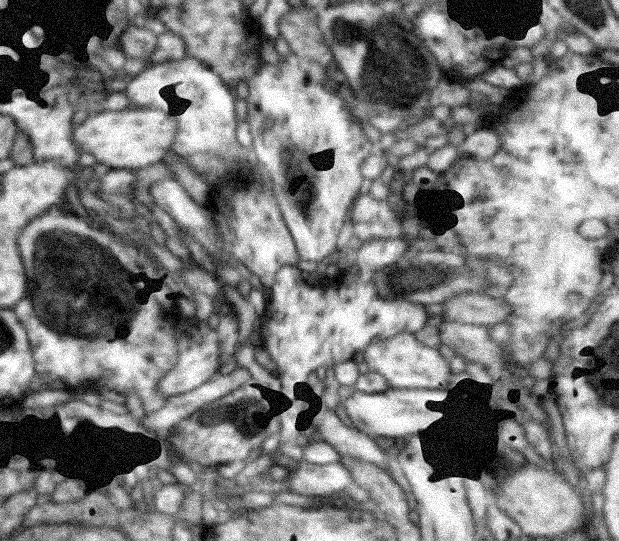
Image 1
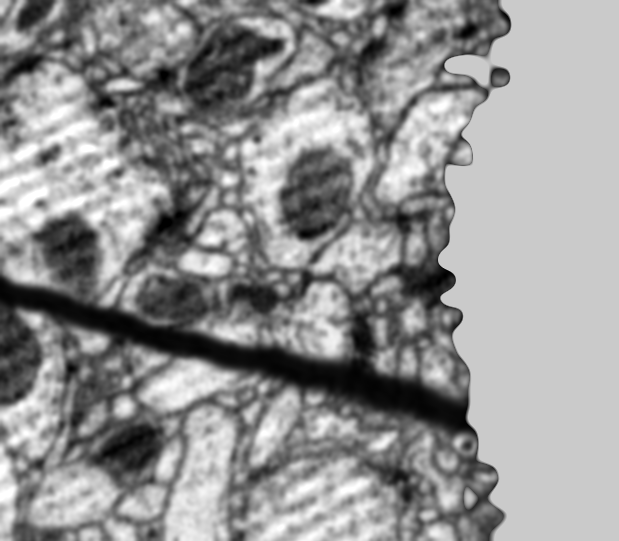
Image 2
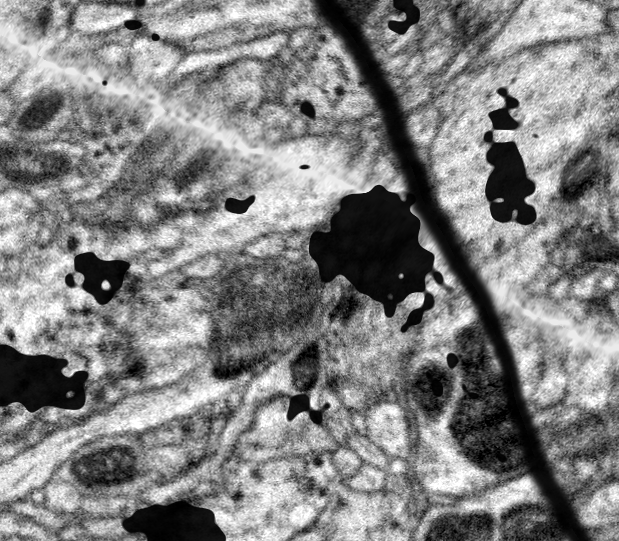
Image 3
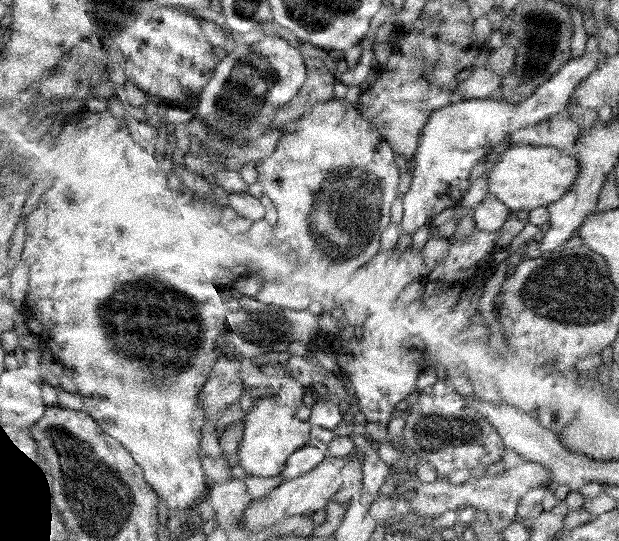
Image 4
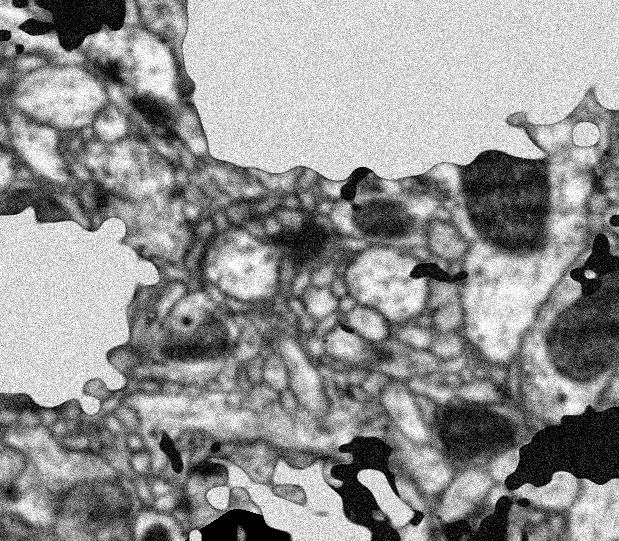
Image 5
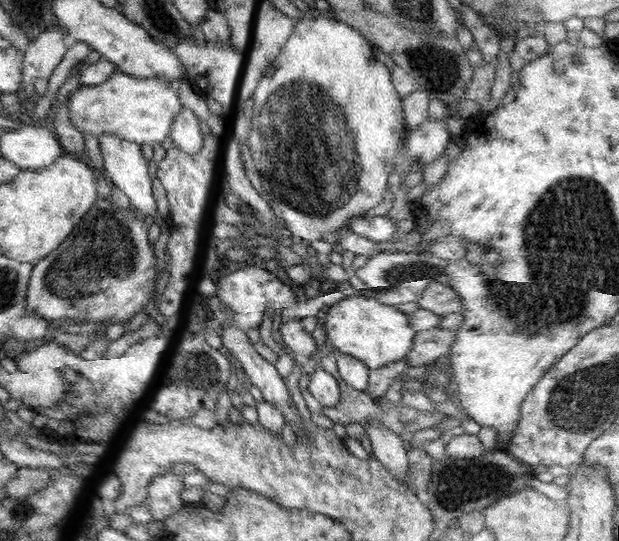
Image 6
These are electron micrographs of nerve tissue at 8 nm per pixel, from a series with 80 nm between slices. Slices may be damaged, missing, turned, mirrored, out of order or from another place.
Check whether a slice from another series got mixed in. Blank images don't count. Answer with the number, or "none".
3

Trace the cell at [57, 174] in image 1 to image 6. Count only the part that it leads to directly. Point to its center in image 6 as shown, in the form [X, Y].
[38, 213]

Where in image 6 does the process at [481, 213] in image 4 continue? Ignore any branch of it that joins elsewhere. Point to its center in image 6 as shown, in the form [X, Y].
[184, 133]

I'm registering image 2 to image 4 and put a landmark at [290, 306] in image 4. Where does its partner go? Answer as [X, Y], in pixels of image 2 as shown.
[216, 271]

